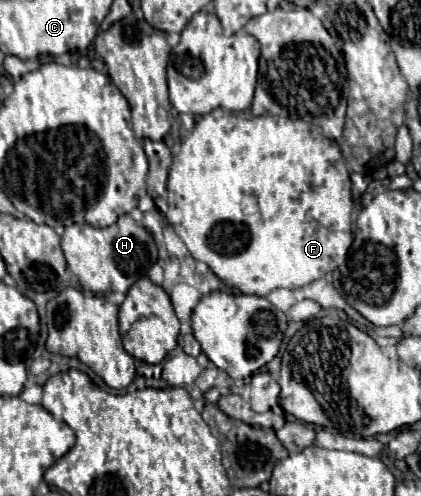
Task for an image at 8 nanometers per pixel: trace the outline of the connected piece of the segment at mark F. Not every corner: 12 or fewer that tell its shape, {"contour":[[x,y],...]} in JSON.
{"contour":[[212,110],[170,224],[226,286],[336,270],[352,192],[300,118]]}

